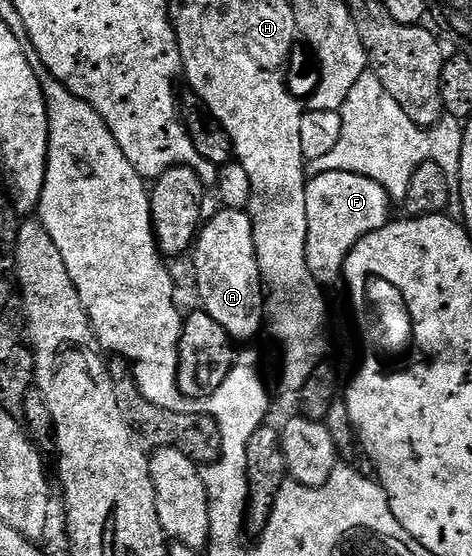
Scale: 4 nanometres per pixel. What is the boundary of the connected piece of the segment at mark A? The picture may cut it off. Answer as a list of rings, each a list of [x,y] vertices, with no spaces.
[[[224,206],[223,211],[219,211],[211,220],[204,222],[202,226],[199,227],[197,234],[193,242],[193,250],[190,252],[189,260],[195,266],[195,287],[199,290],[199,299],[201,302],[202,310],[209,313],[209,317],[213,317],[213,321],[217,321],[217,325],[221,325],[221,329],[225,329],[228,339],[232,341],[238,341],[238,339],[251,339],[255,334],[260,334],[261,328],[265,323],[264,307],[265,307],[265,295],[261,290],[261,280],[259,278],[259,266],[257,265],[257,253],[255,252],[255,242],[253,241],[253,225],[251,224],[251,219],[248,217],[246,210]]]

